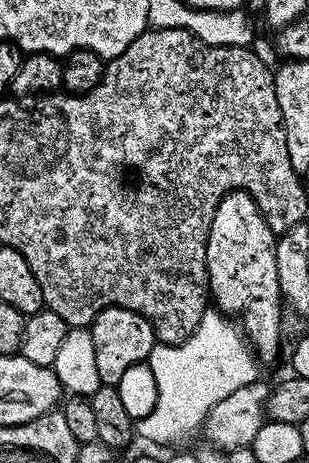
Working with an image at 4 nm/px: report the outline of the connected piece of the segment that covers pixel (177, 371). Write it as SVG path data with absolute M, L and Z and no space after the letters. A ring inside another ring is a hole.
M215 308L205 311L195 331L184 342L177 346L156 344L149 365L157 384L157 402L153 412L138 419L137 434L140 439L143 437L159 446L179 442L198 431L207 413L221 404L229 392L237 392L237 388L260 377L260 363L240 327Z

